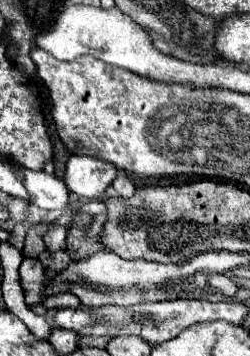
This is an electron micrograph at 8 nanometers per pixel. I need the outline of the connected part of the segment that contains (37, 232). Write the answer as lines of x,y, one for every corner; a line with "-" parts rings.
39,223
29,229
29,233
25,237
25,247
23,247
25,257
39,257
45,251
43,235
47,233
47,229
49,229
49,223

